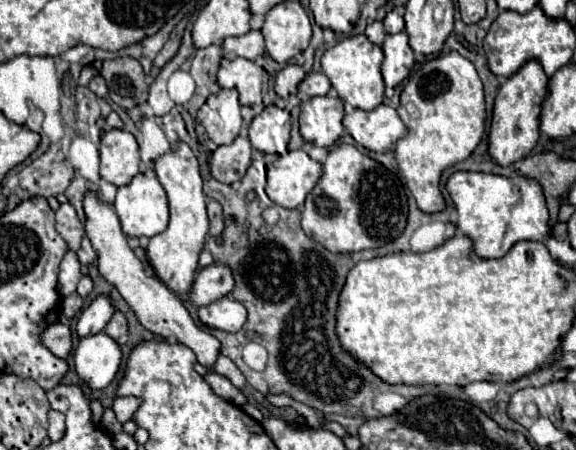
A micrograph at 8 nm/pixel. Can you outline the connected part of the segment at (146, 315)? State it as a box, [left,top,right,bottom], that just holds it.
[84,191,220,367]

